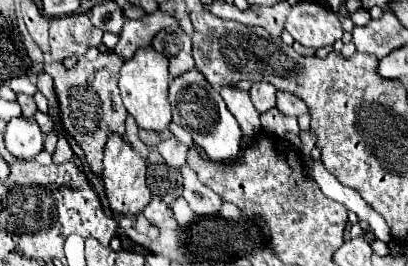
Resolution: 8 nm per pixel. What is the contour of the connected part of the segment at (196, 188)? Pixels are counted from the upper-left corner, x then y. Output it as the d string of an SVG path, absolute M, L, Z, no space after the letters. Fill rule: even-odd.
M187 164L181 168L181 176L183 176L183 198L189 202L191 210L199 216L217 214L221 206L219 194L215 194L205 184L201 184L197 174Z

